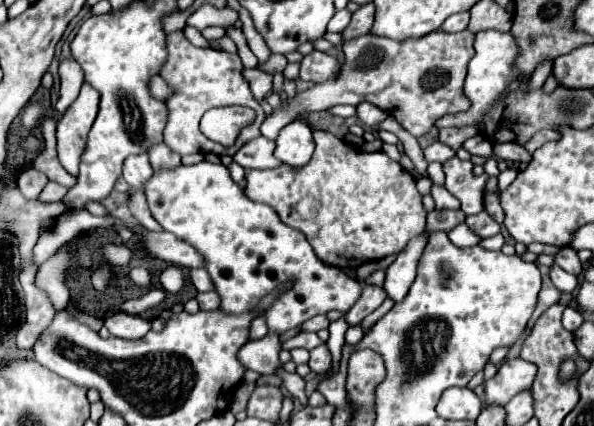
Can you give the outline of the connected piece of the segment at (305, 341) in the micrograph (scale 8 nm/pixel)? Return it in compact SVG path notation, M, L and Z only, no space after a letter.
M301 332L295 338L287 340L283 344L283 348L307 348L307 350L313 350L313 348L317 348L321 344L323 342L321 342L321 338L317 334L313 334L313 332Z

